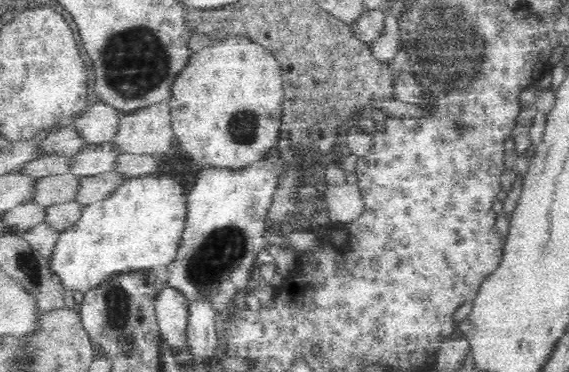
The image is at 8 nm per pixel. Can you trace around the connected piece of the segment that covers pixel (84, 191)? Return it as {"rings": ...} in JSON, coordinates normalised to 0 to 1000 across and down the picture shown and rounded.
{"rings":[[[202,460],[142,476],[132,543],[146,556],[183,538],[195,516],[202,516],[202,505],[209,505],[209,495],[216,495],[216,484],[221,478]]]}

